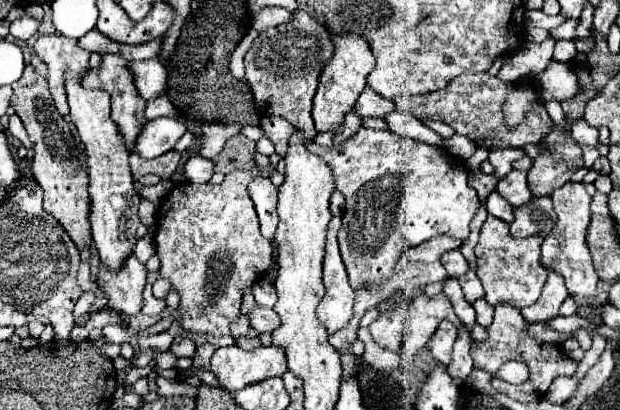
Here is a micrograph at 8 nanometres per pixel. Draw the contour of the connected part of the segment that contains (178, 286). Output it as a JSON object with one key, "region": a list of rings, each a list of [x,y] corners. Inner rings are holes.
{"region":[[[255,166],[253,170],[235,170],[225,176],[225,180],[217,186],[213,184],[179,184],[179,192],[167,196],[167,200],[157,210],[157,232],[155,244],[157,254],[161,258],[161,278],[167,278],[171,286],[181,294],[179,318],[183,318],[181,328],[191,334],[211,334],[211,336],[231,336],[231,322],[241,318],[241,300],[243,290],[251,288],[259,276],[273,264],[273,244],[265,240],[259,232],[259,220],[253,208],[253,202],[247,192],[247,184],[255,176],[265,176],[267,172],[275,172],[273,166],[261,170]]]}

